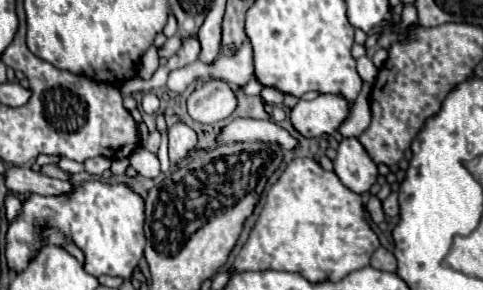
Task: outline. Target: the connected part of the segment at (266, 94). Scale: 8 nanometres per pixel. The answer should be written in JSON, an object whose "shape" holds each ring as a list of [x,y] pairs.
{"shape":[[[264,87],[262,93],[260,93],[260,97],[262,97],[266,103],[270,103],[270,105],[282,105],[284,93],[280,93],[280,91],[274,89],[274,87]]]}

